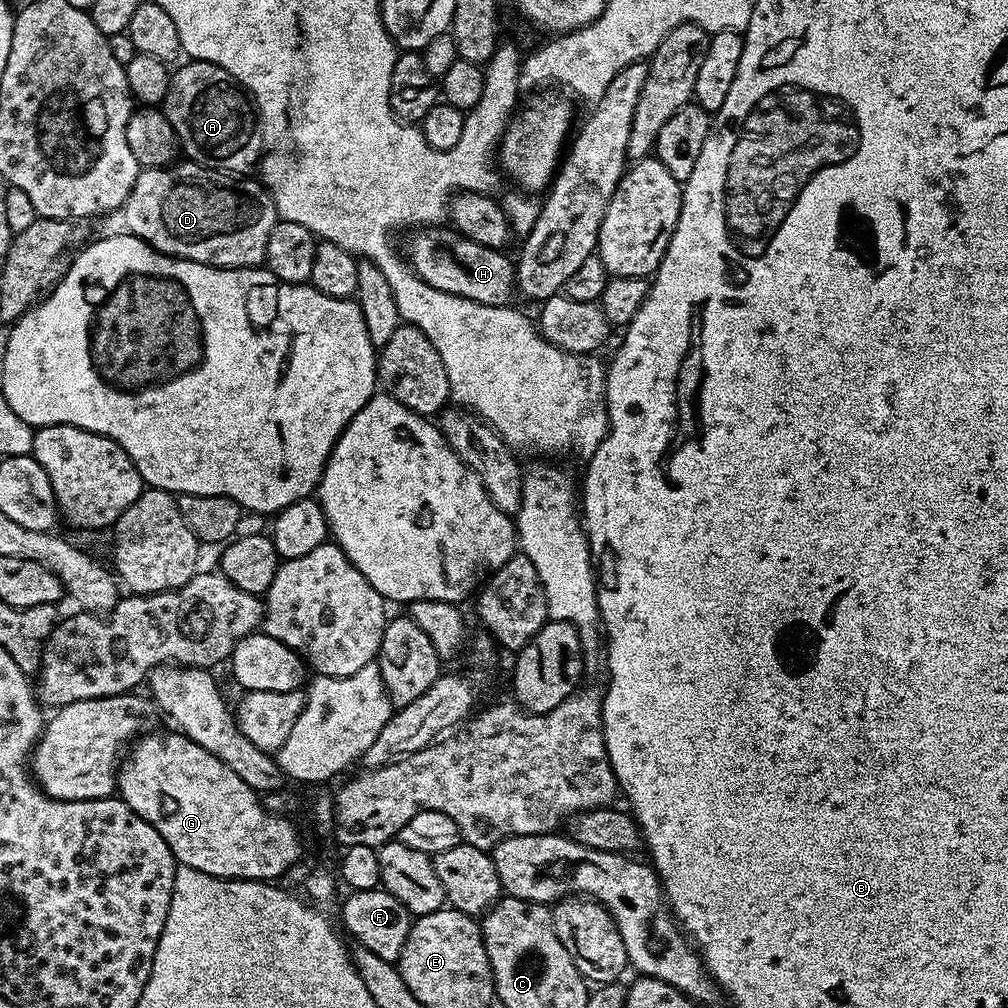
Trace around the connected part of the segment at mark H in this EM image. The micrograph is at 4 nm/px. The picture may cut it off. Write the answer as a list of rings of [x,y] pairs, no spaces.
[[[428,226],[423,230],[416,230],[411,233],[408,240],[408,252],[406,259],[413,272],[420,276],[434,290],[442,290],[446,294],[454,294],[462,298],[470,298],[474,302],[482,302],[486,306],[502,308],[513,303],[512,295],[517,295],[516,286],[516,265],[513,257],[505,254],[501,249],[482,246],[470,238],[460,235],[459,232],[448,226]]]

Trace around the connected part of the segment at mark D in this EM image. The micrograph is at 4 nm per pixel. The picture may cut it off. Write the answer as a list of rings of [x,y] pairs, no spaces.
[[[173,162],[163,168],[145,168],[141,171],[140,176],[134,182],[134,186],[130,190],[130,194],[126,198],[122,209],[124,215],[124,224],[131,235],[138,237],[140,240],[146,241],[152,248],[166,253],[167,256],[179,256],[182,260],[193,260],[199,264],[209,264],[215,268],[258,268],[264,264],[266,258],[266,242],[270,230],[274,230],[277,222],[276,207],[272,201],[272,196],[268,193],[268,189],[263,183],[256,184],[252,178],[233,178],[229,173],[217,172],[214,168],[204,168],[201,164],[191,162]]]

